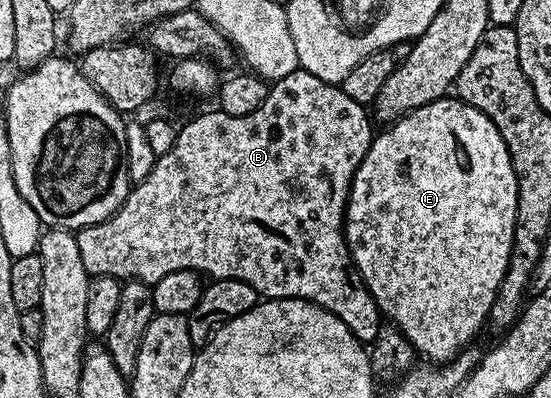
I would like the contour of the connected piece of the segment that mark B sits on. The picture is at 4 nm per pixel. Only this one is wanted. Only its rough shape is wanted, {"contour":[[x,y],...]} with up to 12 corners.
{"contour":[[303,70],[204,112],[93,276],[175,270],[306,300],[372,344],[344,210],[365,105]]}

